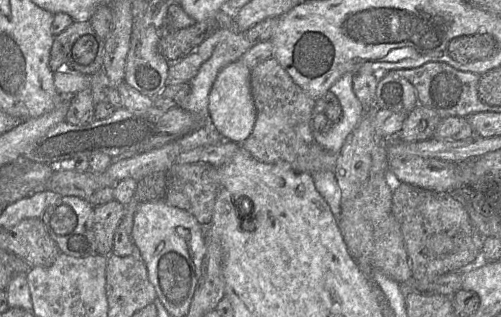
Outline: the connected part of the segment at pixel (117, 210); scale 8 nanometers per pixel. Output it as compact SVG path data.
M116 200L94 207L93 229L97 255L108 256L113 253L114 233L125 214L125 206Z

